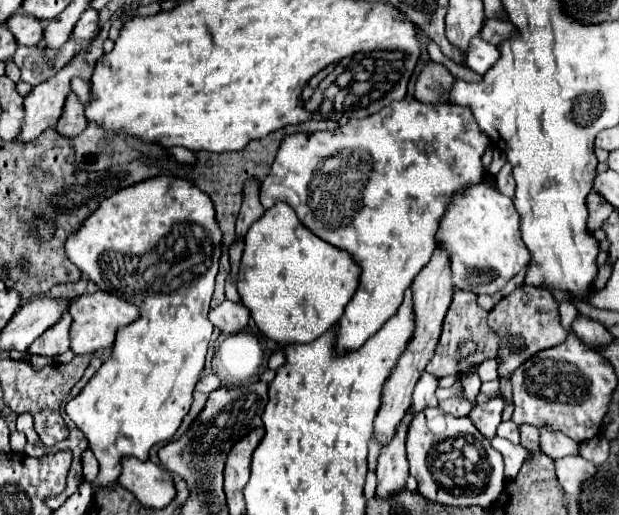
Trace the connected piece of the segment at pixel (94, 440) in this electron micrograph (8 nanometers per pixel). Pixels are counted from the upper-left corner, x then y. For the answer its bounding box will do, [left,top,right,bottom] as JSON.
[64,175,222,495]

